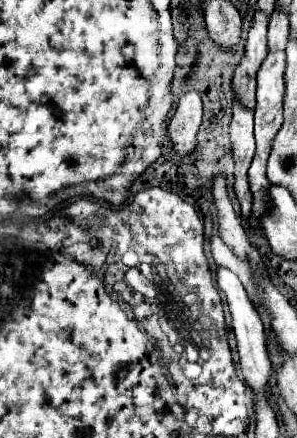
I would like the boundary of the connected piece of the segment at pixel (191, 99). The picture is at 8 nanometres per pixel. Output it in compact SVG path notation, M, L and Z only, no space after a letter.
M188 92L180 98L172 120L168 122L168 138L172 148L186 156L196 150L196 134L202 122L202 100L198 92Z

